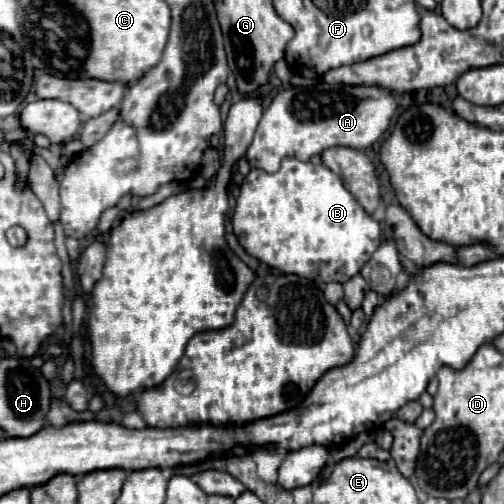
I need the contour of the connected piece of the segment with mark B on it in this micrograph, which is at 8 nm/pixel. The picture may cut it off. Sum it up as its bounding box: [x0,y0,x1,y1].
[233,158,381,282]

